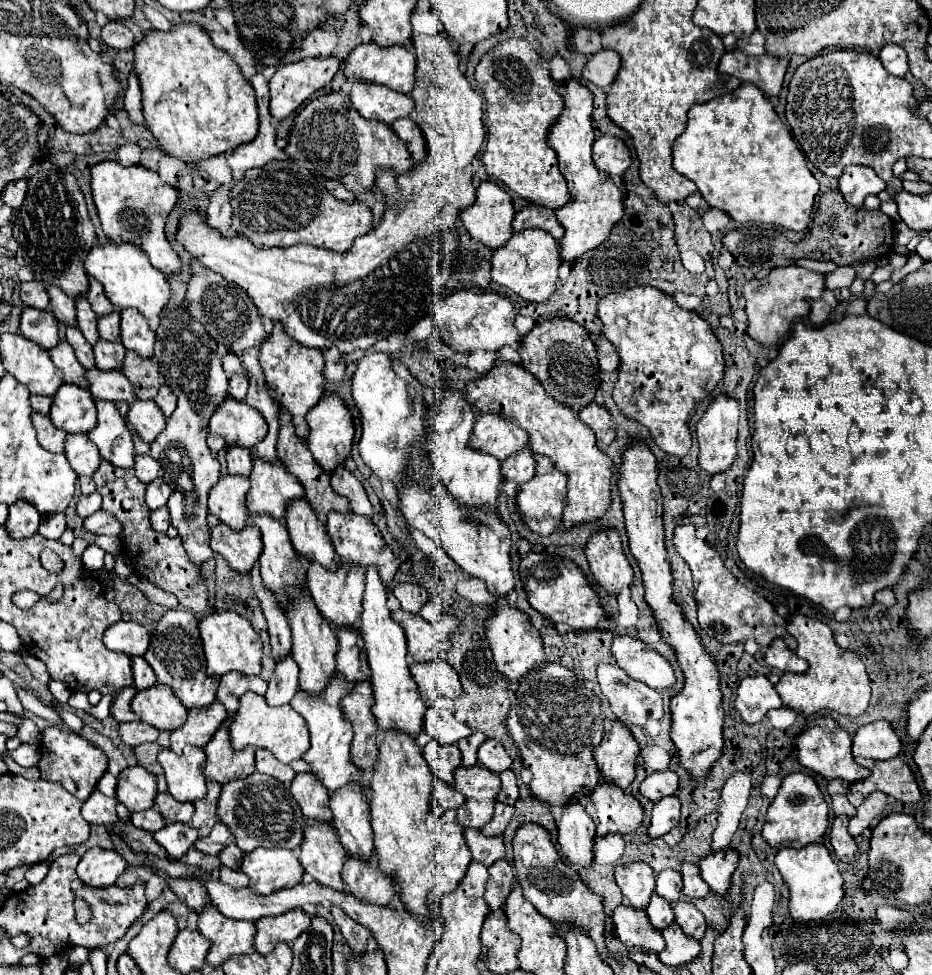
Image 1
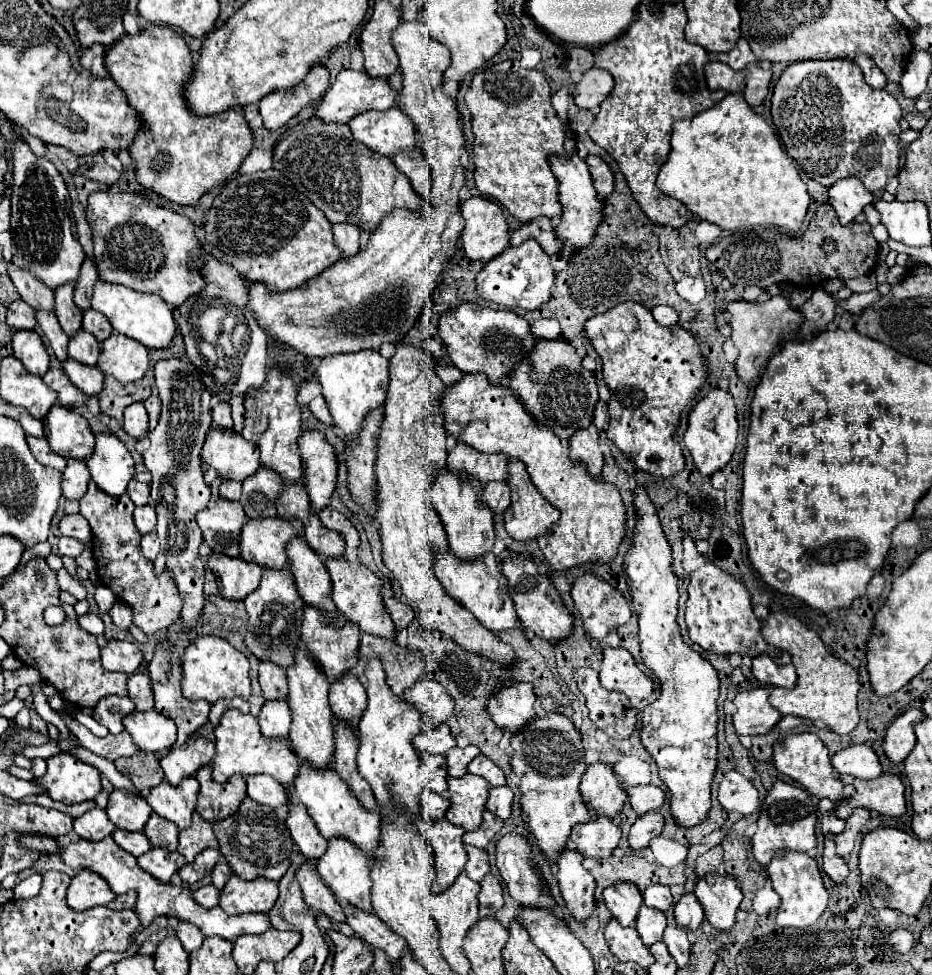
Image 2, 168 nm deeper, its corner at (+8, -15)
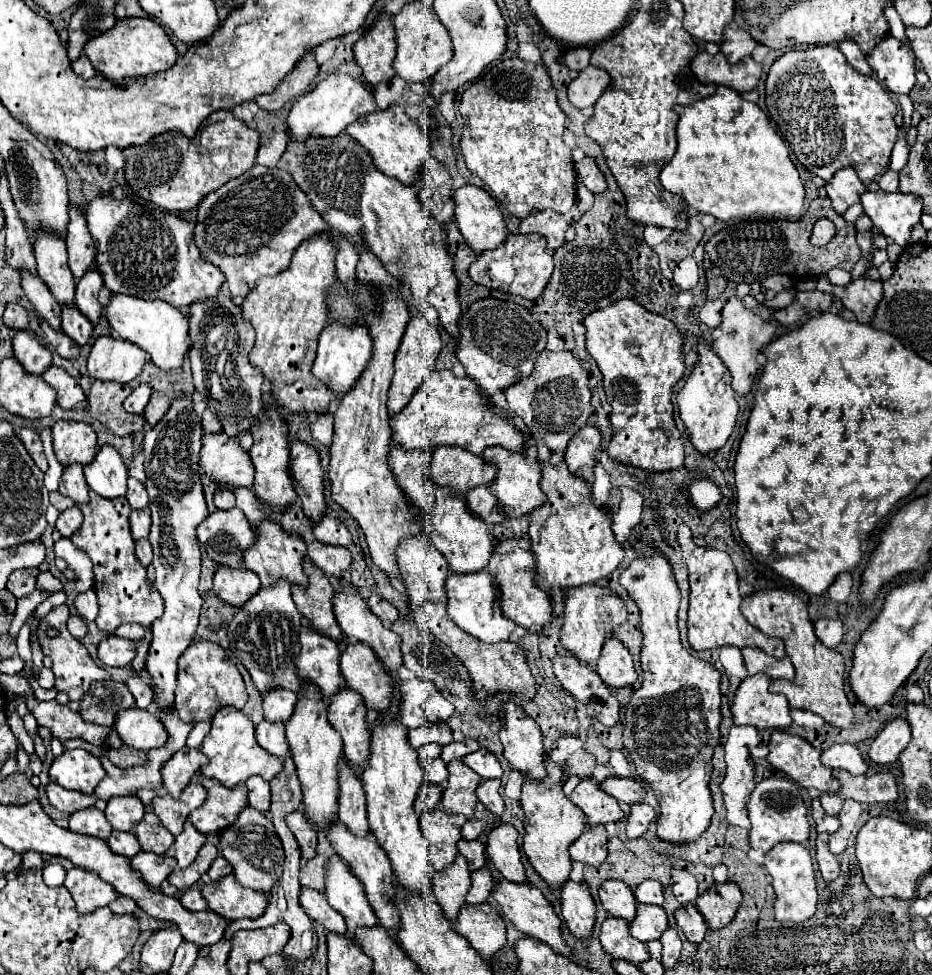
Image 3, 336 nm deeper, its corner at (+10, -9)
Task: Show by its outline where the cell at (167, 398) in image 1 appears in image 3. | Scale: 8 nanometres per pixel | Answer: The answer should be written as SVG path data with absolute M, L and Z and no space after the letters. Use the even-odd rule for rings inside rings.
M153 391L153 395L151 395L151 399L149 399L149 405L147 405L147 409L145 409L145 421L153 427L163 415L165 415L165 411L169 409L169 397L167 395L163 395L163 393L159 393L159 391Z

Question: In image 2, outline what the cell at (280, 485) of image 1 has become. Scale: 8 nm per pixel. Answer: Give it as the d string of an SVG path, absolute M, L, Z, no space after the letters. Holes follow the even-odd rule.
M279 517L249 519L241 531L241 559L267 569L285 569L289 561L285 545L293 537L303 537L303 527L295 519L291 523Z

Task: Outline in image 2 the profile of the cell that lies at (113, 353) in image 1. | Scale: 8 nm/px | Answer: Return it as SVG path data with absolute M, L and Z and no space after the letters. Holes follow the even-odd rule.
M77 331L71 339L69 339L69 345L67 345L67 353L73 357L73 359L77 359L77 361L81 361L81 363L85 363L85 365L95 365L97 363L97 359L99 359L99 341L91 335L91 333L87 333L87 331Z

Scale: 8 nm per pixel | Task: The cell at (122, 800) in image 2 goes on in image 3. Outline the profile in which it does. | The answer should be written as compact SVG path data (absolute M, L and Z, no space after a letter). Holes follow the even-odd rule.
M137 795L133 797L111 797L107 801L105 817L117 831L133 831L145 815L145 805Z

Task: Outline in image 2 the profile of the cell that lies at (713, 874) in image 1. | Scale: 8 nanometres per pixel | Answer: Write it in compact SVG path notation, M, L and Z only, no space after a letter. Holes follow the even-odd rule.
M709 873L695 885L695 895L703 905L707 921L715 929L731 929L739 903L743 899L741 887L731 875Z

